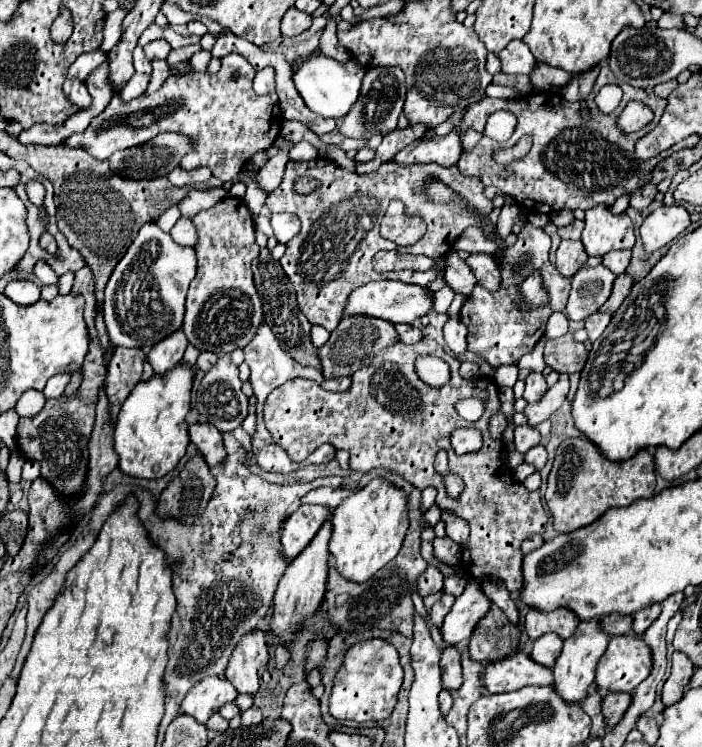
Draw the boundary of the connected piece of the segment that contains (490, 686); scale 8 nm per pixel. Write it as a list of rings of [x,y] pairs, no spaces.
[[[517,651],[497,663],[489,663],[481,673],[481,681],[489,693],[507,693],[527,685],[553,685],[553,673]]]

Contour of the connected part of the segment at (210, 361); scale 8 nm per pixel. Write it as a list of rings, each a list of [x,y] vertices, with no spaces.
[[[203,351],[203,353],[199,355],[199,359],[197,359],[197,367],[199,367],[201,371],[209,371],[215,363],[217,363],[217,355],[215,355],[215,353],[209,353],[209,351]]]

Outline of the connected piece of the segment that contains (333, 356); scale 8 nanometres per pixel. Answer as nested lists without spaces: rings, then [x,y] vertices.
[[[345,317],[341,319],[341,325],[331,333],[331,339],[319,349],[319,359],[321,359],[321,371],[325,379],[337,379],[345,375],[353,375],[357,369],[369,365],[375,353],[381,349],[397,343],[397,333],[393,325],[387,321],[375,319],[375,317]]]

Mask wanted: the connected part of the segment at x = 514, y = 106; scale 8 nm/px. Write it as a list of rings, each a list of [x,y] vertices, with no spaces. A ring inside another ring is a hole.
[[[601,61],[599,69],[601,69],[601,73],[593,85],[591,95],[587,97],[589,115],[591,115],[591,119],[587,119],[587,121],[581,117],[577,103],[567,103],[561,97],[557,97],[555,93],[543,95],[543,91],[528,94],[527,97],[511,99],[511,101],[485,97],[483,101],[471,105],[465,111],[463,119],[453,127],[461,135],[465,135],[465,131],[469,127],[483,133],[487,117],[499,109],[509,109],[511,113],[515,113],[517,127],[515,127],[513,137],[501,145],[499,145],[499,141],[495,141],[491,137],[481,137],[471,151],[461,155],[461,159],[457,163],[459,173],[475,175],[483,181],[483,185],[495,185],[495,187],[503,189],[527,213],[541,211],[541,213],[553,215],[561,209],[589,211],[597,205],[611,207],[621,195],[631,195],[635,189],[639,189],[643,183],[647,183],[651,179],[651,171],[655,169],[655,165],[659,161],[663,161],[667,157],[667,153],[661,153],[651,161],[641,161],[641,159],[635,161],[635,141],[639,137],[637,135],[623,137],[623,133],[617,129],[615,121],[617,121],[619,113],[623,111],[623,107],[627,105],[627,101],[635,99],[635,101],[643,101],[645,105],[649,105],[653,109],[653,113],[655,113],[653,129],[655,129],[657,121],[661,119],[661,115],[665,111],[667,99],[663,99],[655,93],[647,93],[645,89],[637,89],[637,87],[621,83],[621,89],[623,89],[621,105],[613,113],[603,115],[599,111],[599,107],[595,105],[595,95],[599,93],[599,89],[603,85],[619,83],[619,81],[613,77],[607,61]],[[523,135],[531,135],[533,145],[531,145],[531,151],[521,161],[513,161],[509,165],[501,165],[501,163],[493,161],[493,153],[499,151],[499,147],[501,149],[513,147]]]

